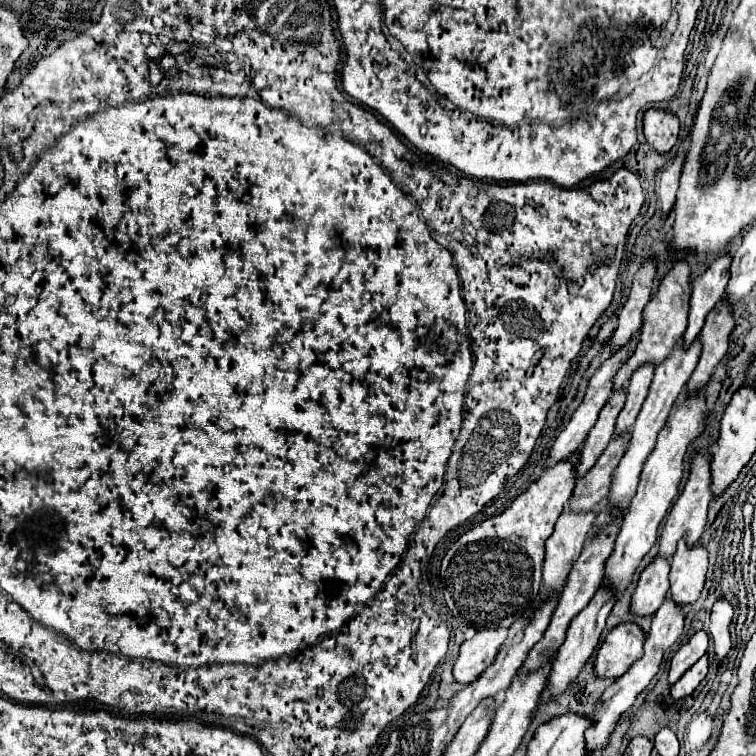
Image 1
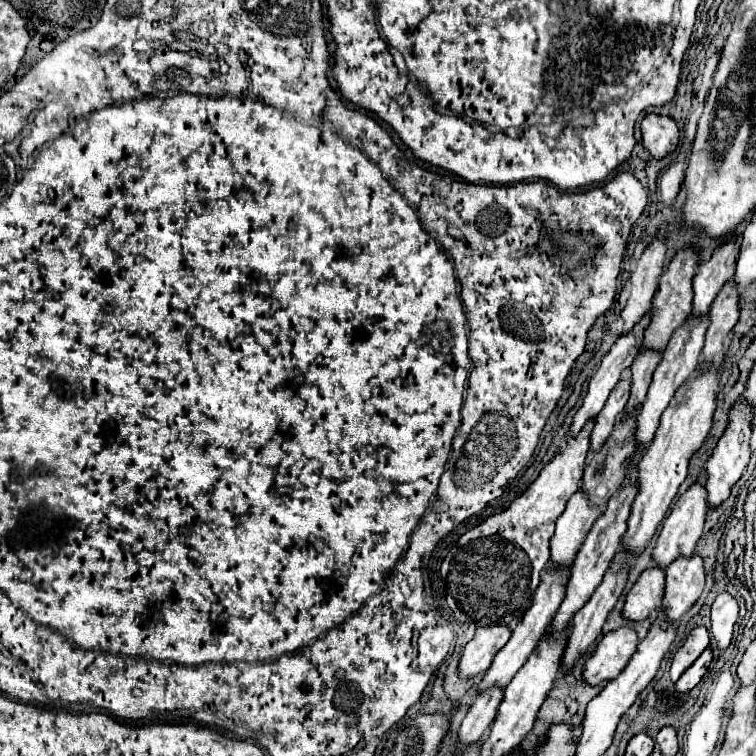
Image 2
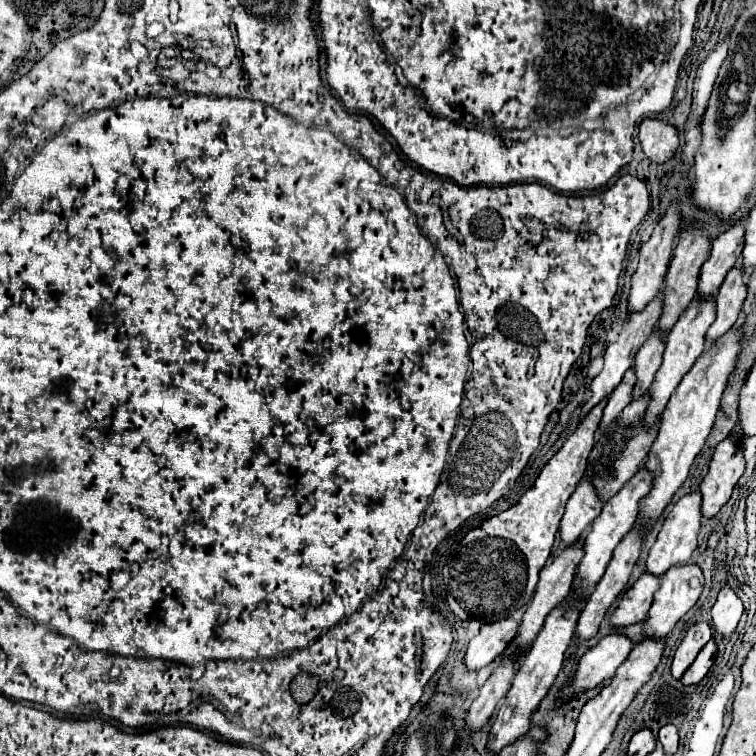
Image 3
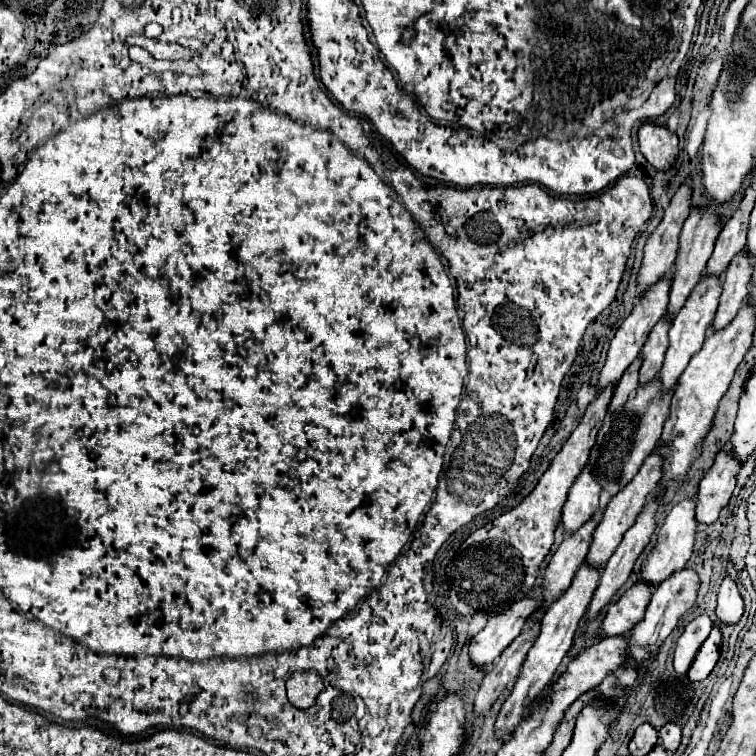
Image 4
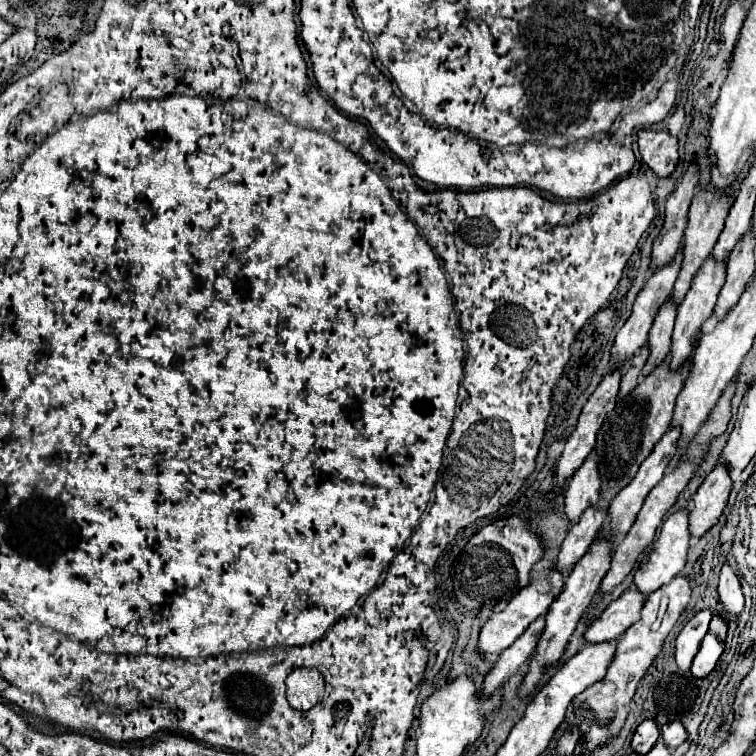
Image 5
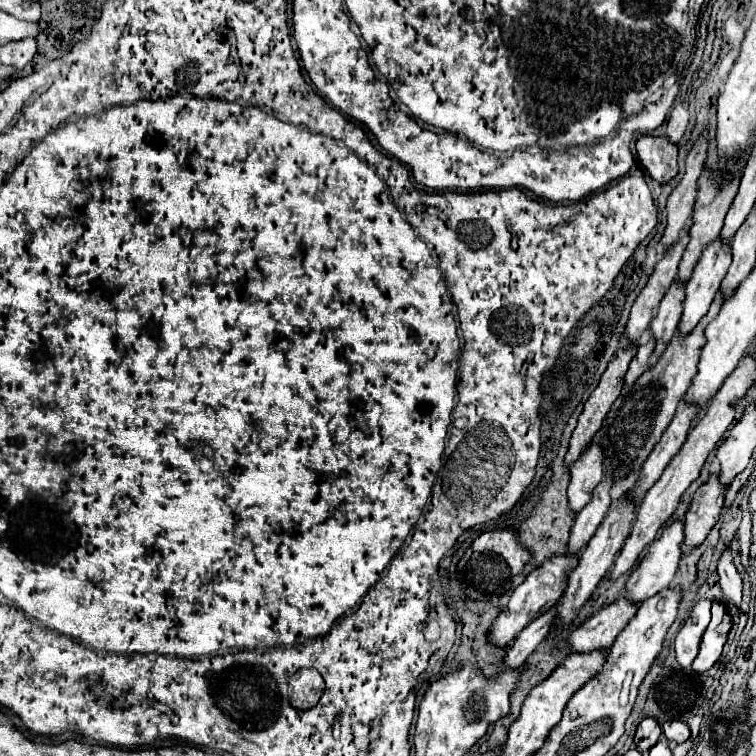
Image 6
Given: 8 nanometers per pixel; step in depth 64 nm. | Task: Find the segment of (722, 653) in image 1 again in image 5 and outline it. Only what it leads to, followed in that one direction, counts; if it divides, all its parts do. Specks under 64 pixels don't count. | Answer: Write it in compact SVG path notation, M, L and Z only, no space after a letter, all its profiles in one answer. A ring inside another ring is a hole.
M724 564L722 572L720 572L718 596L720 596L720 604L724 606L728 616L740 616L740 612L744 608L744 596L742 596L738 576L734 574L734 570L728 564Z

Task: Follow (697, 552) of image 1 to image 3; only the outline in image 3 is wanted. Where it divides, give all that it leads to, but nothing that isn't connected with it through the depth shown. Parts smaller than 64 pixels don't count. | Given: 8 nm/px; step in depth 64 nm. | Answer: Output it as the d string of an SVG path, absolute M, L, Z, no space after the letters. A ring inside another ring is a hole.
M684 564L684 566L670 568L662 576L660 590L656 592L654 604L652 604L650 612L648 612L646 628L644 628L646 638L662 638L662 636L668 636L672 632L674 624L696 604L702 588L704 588L704 576L702 576L702 570L698 568L698 564Z

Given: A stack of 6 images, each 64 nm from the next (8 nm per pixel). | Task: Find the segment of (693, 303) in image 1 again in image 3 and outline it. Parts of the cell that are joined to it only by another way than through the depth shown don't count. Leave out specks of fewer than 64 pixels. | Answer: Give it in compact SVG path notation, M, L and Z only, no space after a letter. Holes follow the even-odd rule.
M736 222L728 232L720 234L712 244L710 258L702 264L698 278L698 296L714 296L724 282L724 276L734 268L744 248L744 222Z

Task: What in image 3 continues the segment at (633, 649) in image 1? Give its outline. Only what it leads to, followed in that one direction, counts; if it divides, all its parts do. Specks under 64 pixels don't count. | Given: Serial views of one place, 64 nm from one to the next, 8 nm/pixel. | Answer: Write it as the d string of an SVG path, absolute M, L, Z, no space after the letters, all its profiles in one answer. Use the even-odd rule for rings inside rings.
M608 634L594 648L590 648L578 662L578 672L572 678L572 684L560 692L560 698L570 698L576 692L584 692L600 686L604 680L610 680L618 666L632 652L634 642L626 634Z

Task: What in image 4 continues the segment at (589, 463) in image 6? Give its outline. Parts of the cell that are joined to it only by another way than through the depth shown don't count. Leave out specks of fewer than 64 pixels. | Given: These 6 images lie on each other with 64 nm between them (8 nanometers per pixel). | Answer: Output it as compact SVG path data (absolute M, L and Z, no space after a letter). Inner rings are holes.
M584 468L576 482L572 484L568 492L568 500L562 510L562 524L566 534L576 532L580 526L584 526L600 508L600 486L590 474L590 468Z

